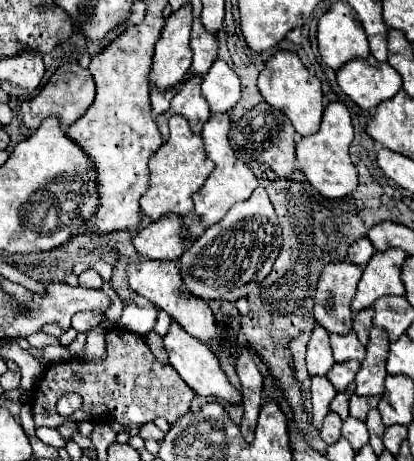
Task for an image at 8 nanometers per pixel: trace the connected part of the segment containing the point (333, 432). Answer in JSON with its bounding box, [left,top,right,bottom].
[321,413,341,445]

